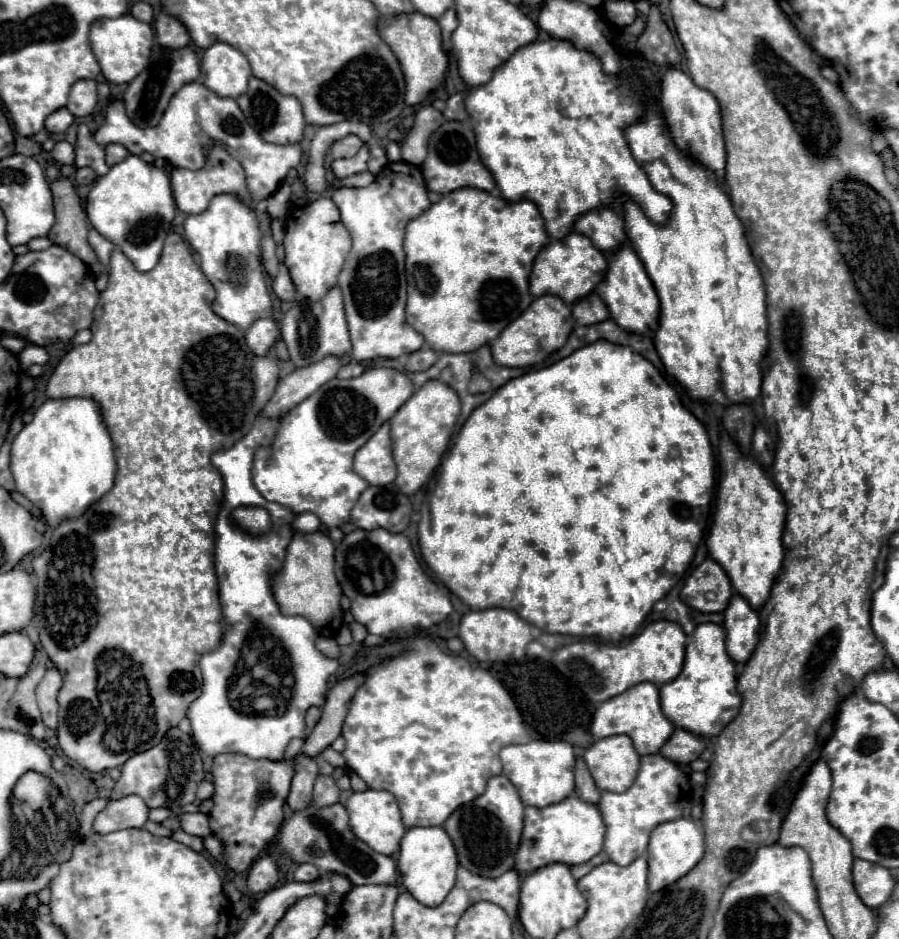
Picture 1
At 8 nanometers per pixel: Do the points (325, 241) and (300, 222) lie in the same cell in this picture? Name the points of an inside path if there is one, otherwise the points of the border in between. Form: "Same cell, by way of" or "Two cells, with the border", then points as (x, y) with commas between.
Same cell, by way of (307, 226)

